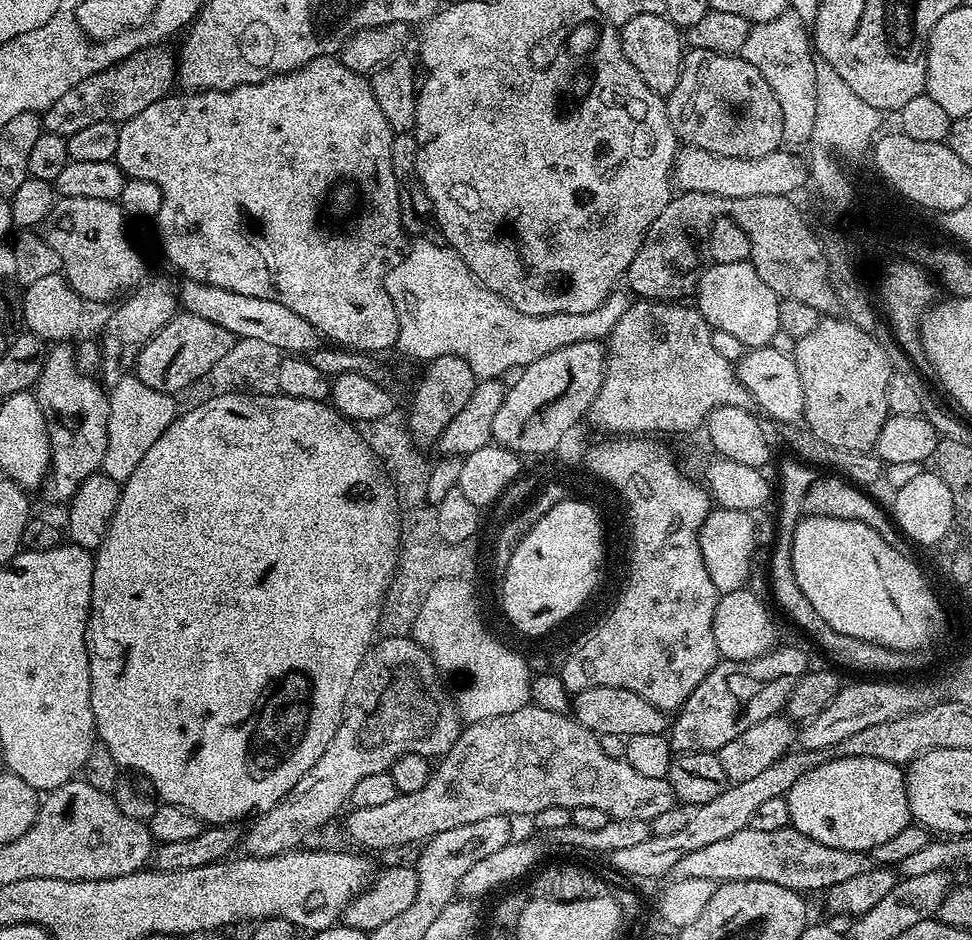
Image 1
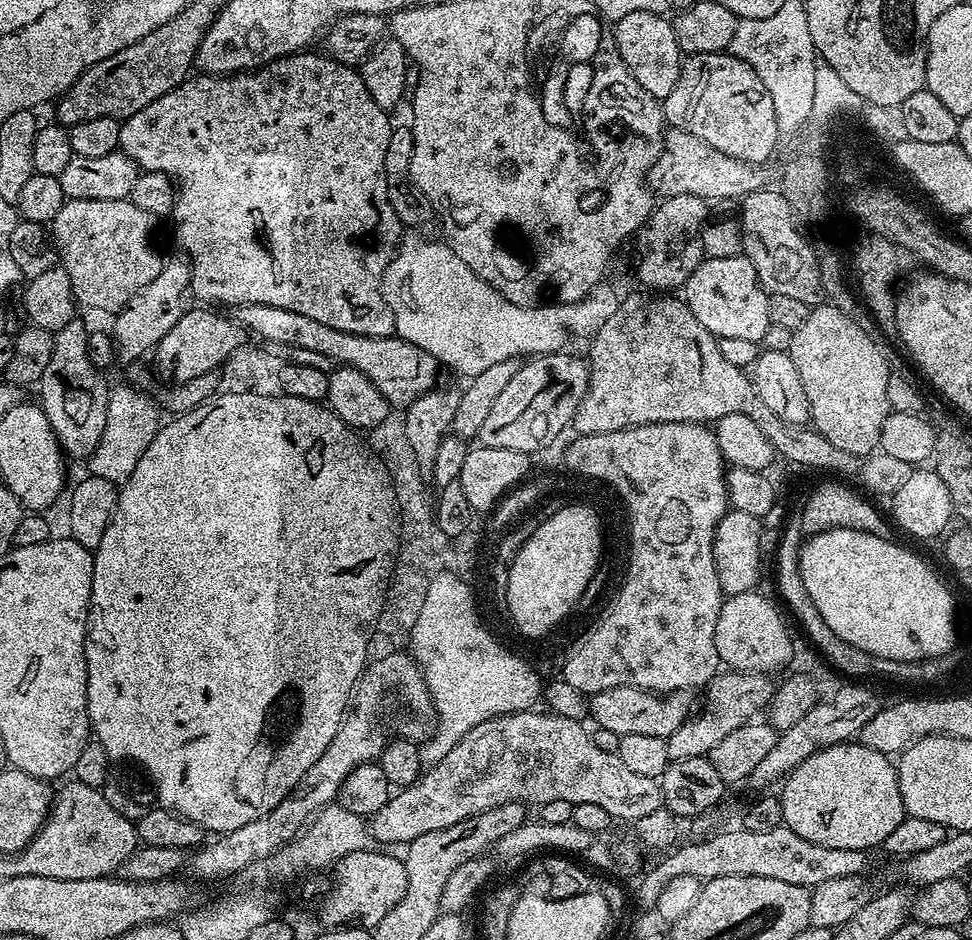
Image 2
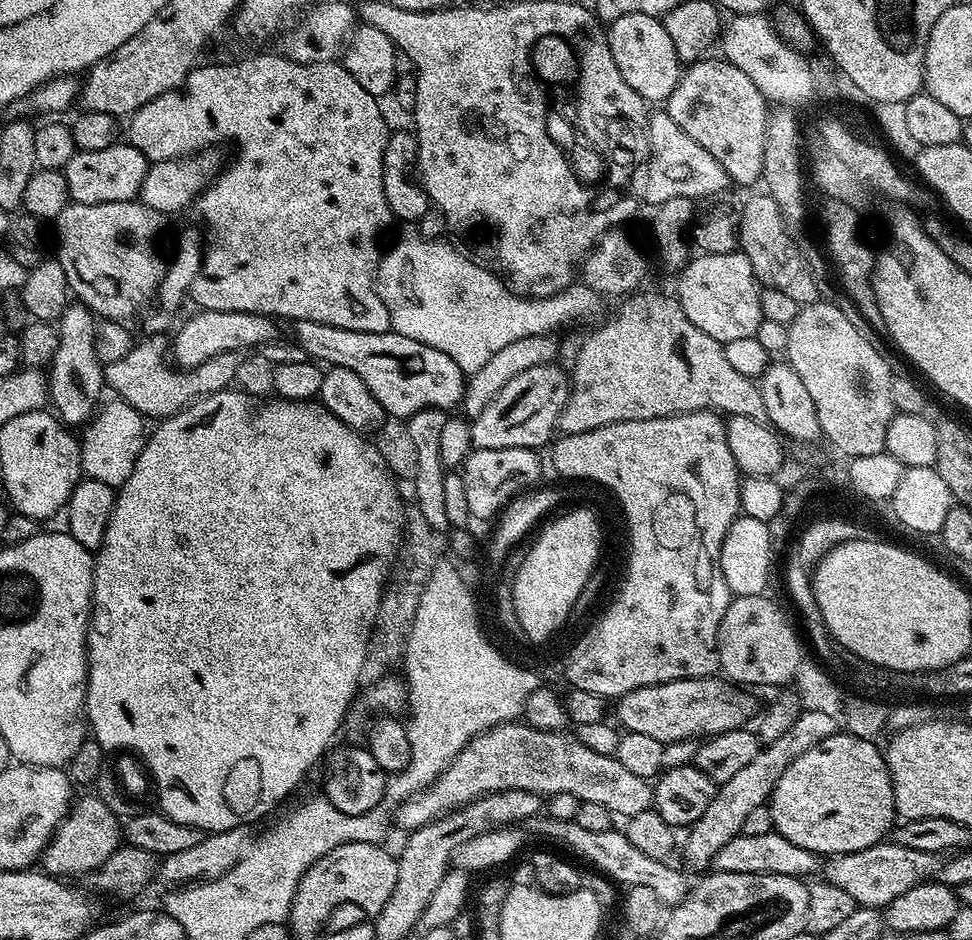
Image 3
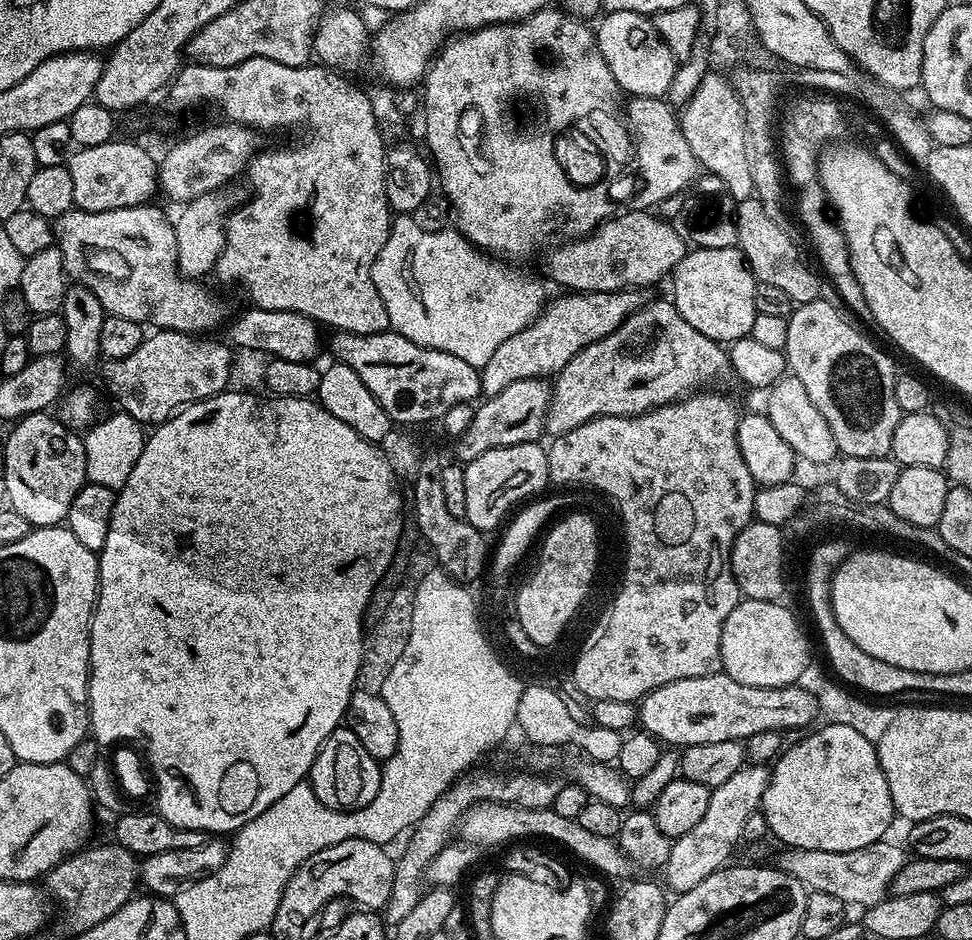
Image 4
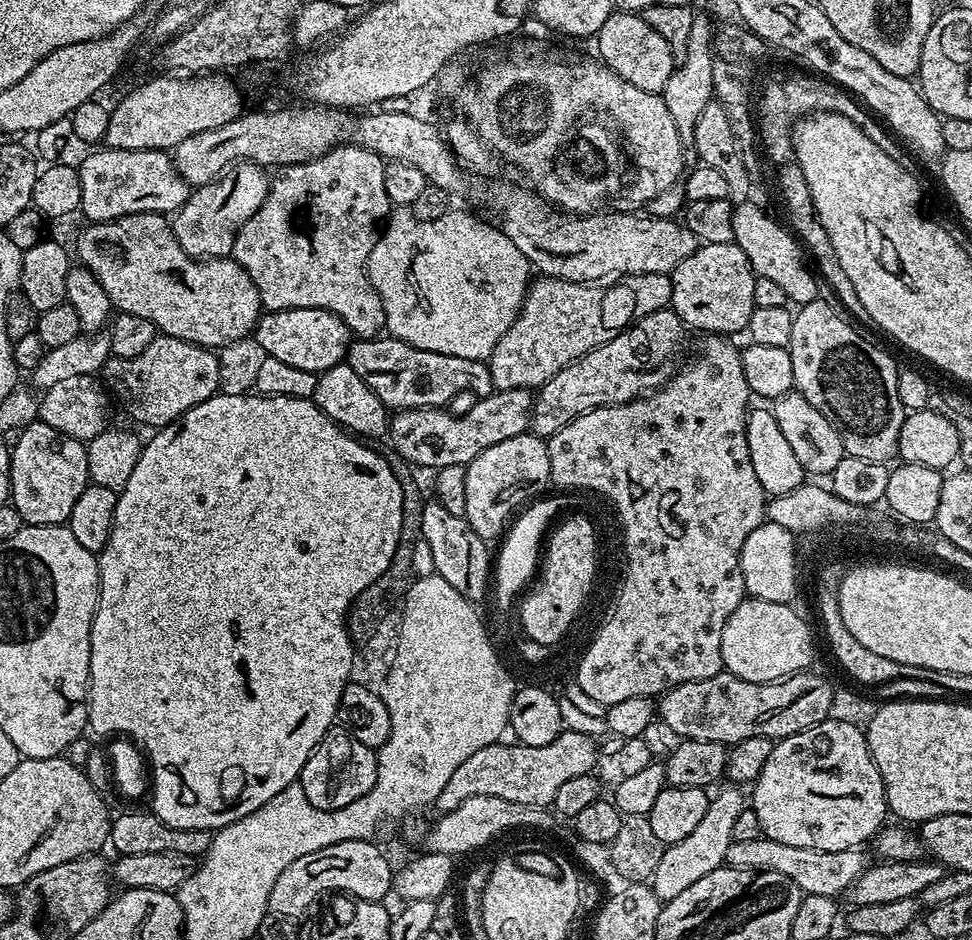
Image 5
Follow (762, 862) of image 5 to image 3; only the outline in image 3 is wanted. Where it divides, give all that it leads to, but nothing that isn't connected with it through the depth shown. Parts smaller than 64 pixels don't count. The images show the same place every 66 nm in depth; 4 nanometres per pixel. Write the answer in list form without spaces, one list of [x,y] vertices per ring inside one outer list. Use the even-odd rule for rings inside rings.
[[[881,842],[866,850],[827,857],[822,876],[828,883],[846,890],[846,894],[850,894],[859,907],[883,910],[890,902],[894,902],[894,898],[906,894],[906,890],[918,886],[923,880],[931,879],[941,863],[941,857],[934,853],[910,849],[909,846],[895,842]]]

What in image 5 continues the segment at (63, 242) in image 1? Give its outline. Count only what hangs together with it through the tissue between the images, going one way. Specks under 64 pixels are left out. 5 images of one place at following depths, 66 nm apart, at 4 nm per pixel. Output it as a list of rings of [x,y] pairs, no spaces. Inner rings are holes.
[[[143,212],[142,214],[123,216],[117,220],[92,222],[89,223],[87,227],[88,229],[76,240],[76,252],[74,248],[75,259],[77,256],[77,258],[80,259],[77,261],[79,261],[83,267],[88,268],[90,274],[94,274],[94,278],[102,284],[102,290],[106,290],[113,309],[115,309],[117,313],[138,314],[138,318],[146,318],[146,322],[150,322],[155,326],[157,333],[184,339],[188,343],[194,343],[200,347],[211,350],[219,350],[223,348],[225,344],[229,344],[235,340],[243,340],[253,335],[255,326],[262,315],[262,305],[258,298],[258,290],[254,286],[254,282],[250,276],[246,274],[246,270],[238,261],[231,258],[197,258],[188,256],[186,250],[182,250],[182,246],[178,246],[178,238],[172,233],[171,223],[158,212]]]

